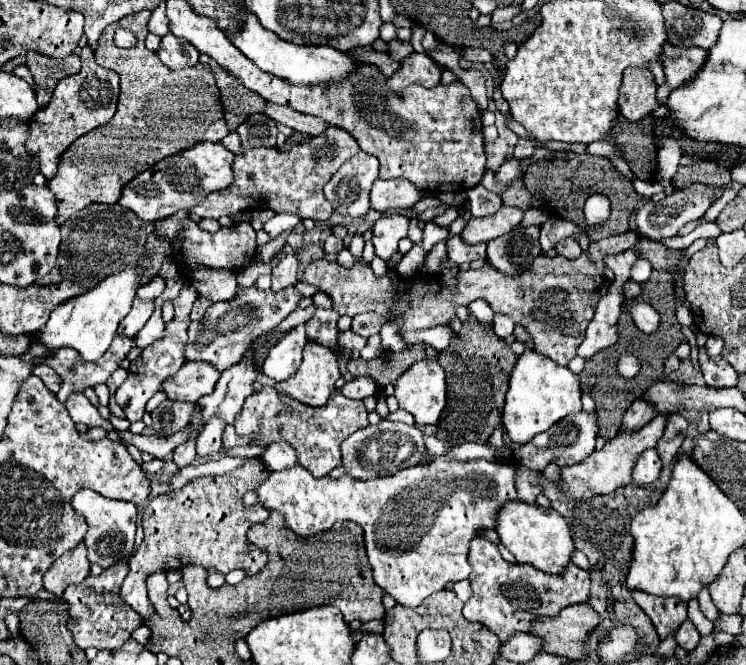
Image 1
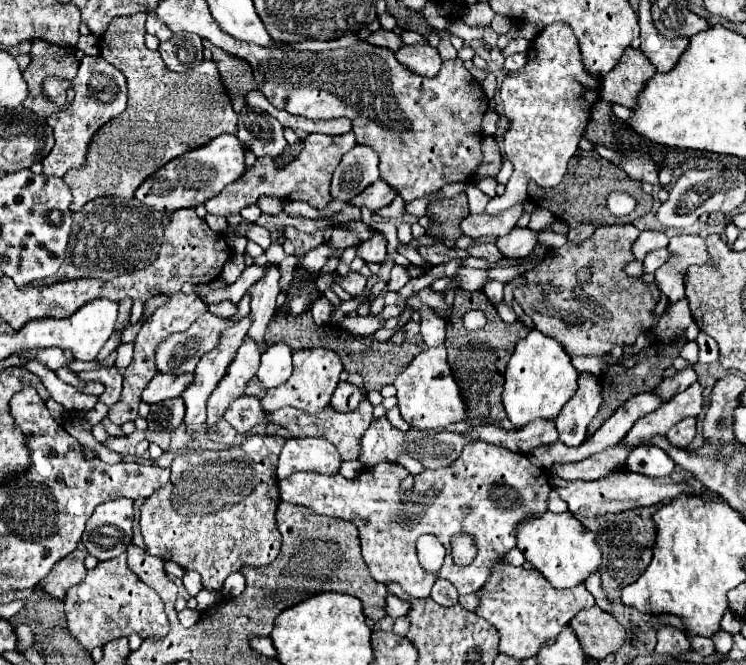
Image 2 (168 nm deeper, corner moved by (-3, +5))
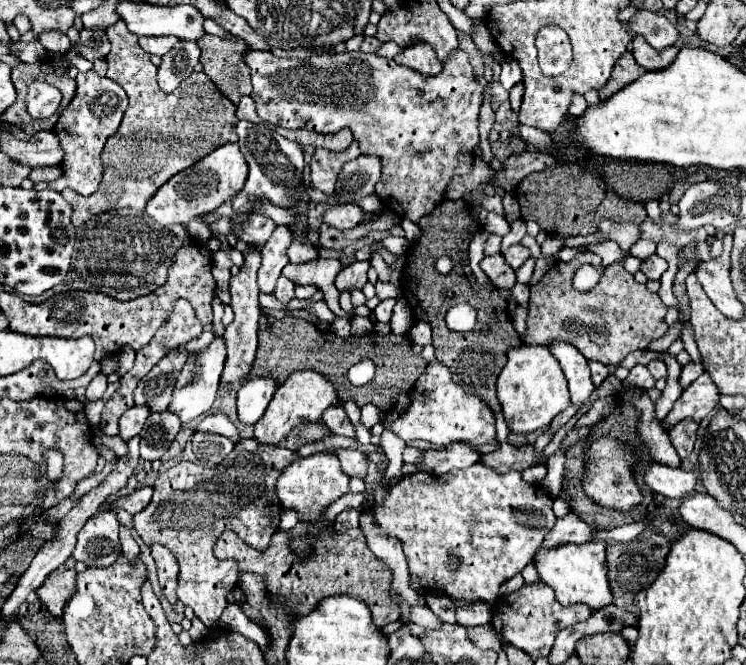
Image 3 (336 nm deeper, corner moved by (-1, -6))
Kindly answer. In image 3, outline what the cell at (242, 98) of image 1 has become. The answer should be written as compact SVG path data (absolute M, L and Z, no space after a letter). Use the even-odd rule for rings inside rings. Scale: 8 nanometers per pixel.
M205 35L205 39L199 41L199 47L203 71L233 105L237 105L243 95L251 95L251 71L241 59L247 51L243 43Z

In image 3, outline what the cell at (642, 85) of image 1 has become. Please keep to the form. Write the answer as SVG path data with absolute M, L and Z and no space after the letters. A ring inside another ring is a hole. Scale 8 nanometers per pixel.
M627 51L625 55L621 55L621 59L615 63L615 69L611 73L609 83L599 91L601 99L609 99L613 97L617 91L625 89L629 83L637 81L641 75L645 73L645 69L641 65L637 65L637 61L633 59L633 55Z

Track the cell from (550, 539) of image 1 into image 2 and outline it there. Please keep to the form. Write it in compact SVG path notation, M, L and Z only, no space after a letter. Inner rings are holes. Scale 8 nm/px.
M569 512L539 516L539 520L527 520L523 528L519 528L517 548L525 554L525 558L539 570L553 588L573 588L585 582L593 572L601 568L601 550L597 544L597 536L589 532L575 516Z

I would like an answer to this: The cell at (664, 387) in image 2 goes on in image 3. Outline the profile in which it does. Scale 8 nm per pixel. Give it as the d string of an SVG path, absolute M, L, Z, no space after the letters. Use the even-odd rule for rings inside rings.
M689 363L689 365L685 365L683 369L681 369L681 377L679 377L679 385L683 387L683 389L687 389L699 375L703 375L703 365L701 363Z

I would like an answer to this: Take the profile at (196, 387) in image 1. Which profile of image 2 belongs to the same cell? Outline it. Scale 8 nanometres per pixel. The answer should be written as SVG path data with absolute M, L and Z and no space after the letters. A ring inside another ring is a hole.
M155 374L153 380L147 384L147 388L141 392L141 402L157 404L161 400L181 396L183 388L187 388L187 382L191 382L191 376Z

